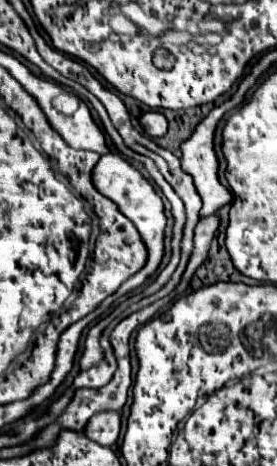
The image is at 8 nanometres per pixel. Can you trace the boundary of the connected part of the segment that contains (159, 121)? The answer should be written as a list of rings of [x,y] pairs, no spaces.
[[[146,112],[142,118],[140,118],[140,124],[144,128],[144,132],[150,136],[150,138],[158,138],[158,136],[164,136],[166,130],[168,130],[168,122],[162,114],[158,112]]]

